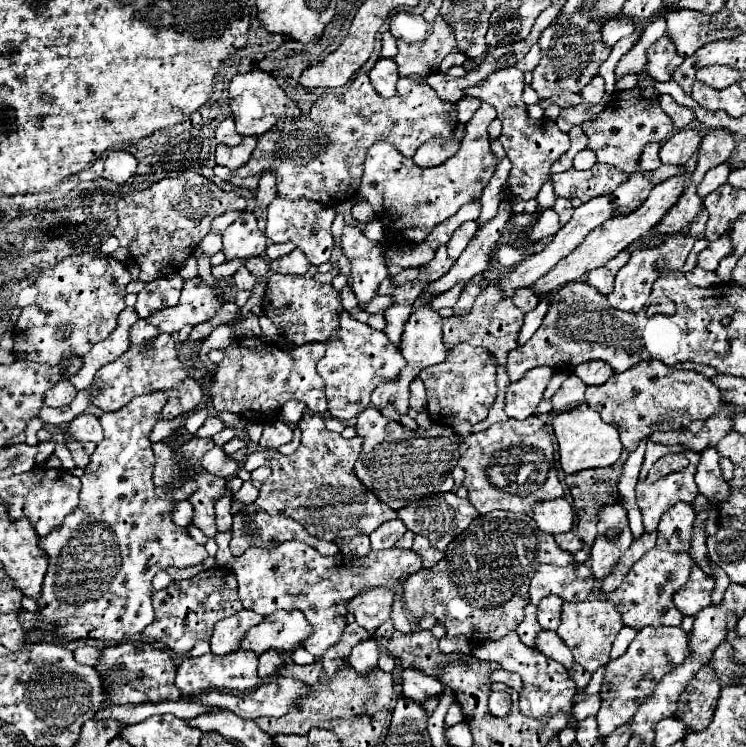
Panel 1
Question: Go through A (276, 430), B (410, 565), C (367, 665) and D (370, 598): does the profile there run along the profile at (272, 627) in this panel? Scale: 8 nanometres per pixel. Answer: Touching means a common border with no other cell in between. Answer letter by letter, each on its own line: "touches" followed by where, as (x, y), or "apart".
A: apart
B: touches (302, 613)
C: apart
D: apart

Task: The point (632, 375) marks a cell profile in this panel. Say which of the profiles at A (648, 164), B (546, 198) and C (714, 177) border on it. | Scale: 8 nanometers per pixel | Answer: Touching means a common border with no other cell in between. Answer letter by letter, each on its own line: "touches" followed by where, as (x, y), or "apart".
A: apart
B: apart
C: apart

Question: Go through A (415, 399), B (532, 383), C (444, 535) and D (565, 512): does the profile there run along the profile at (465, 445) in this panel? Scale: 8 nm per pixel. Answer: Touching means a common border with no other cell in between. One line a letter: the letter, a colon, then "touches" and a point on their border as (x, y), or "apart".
A: apart
B: touches (521, 419)
C: touches (473, 505)
D: touches (544, 500)

